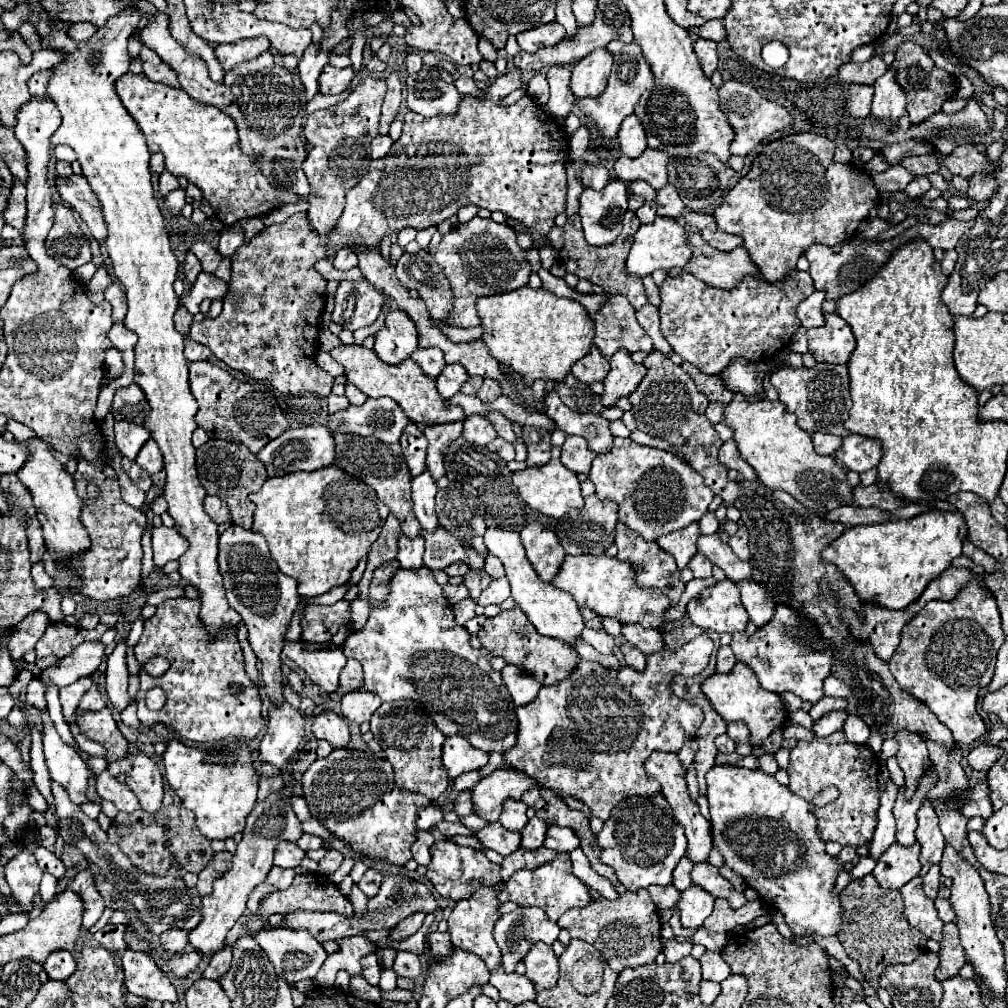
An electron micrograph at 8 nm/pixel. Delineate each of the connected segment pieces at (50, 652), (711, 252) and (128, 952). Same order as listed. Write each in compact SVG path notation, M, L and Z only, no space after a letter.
M63 622L57 624L49 624L45 634L39 638L35 652L37 652L37 668L45 670L49 666L53 666L57 660L69 656L73 652L75 646L79 646L85 640L97 640L101 638L101 634L107 630L109 626L99 624L93 630L83 630L77 626L69 626Z
M689 232L689 244L693 246L693 258L683 272L693 274L697 280L715 288L733 288L741 278L759 276L757 266L751 262L743 246L733 252L721 252L711 248L699 232Z
M125 948L121 952L121 966L125 972L125 986L131 994L171 1004L179 1000L169 976L157 968L149 954Z

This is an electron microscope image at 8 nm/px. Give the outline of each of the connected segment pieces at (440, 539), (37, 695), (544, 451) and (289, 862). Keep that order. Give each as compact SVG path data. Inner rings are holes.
M439 528L437 532L423 530L421 536L425 538L425 566L431 570L443 570L455 562L469 564L471 570L483 570L487 554L479 554L473 546L465 546L457 536Z
M33 678L27 686L27 704L31 704L33 708L41 710L41 708L47 708L47 700L45 700L45 684L37 678Z
M523 426L523 440L527 444L527 464L541 466L551 460L551 434L545 428Z
M281 842L275 850L275 866L279 868L297 868L305 852L295 842Z

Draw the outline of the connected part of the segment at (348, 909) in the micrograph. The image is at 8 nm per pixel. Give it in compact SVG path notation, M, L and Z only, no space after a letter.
M297 874L287 890L277 890L261 902L261 916L287 914L295 910L313 912L339 912L345 916L353 914L353 906L339 892L339 888L327 878L317 874Z

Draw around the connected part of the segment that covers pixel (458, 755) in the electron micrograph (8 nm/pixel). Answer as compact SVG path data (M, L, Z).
M449 736L443 744L443 764L449 778L457 778L471 770L481 770L487 762L489 754L473 748L463 736Z

